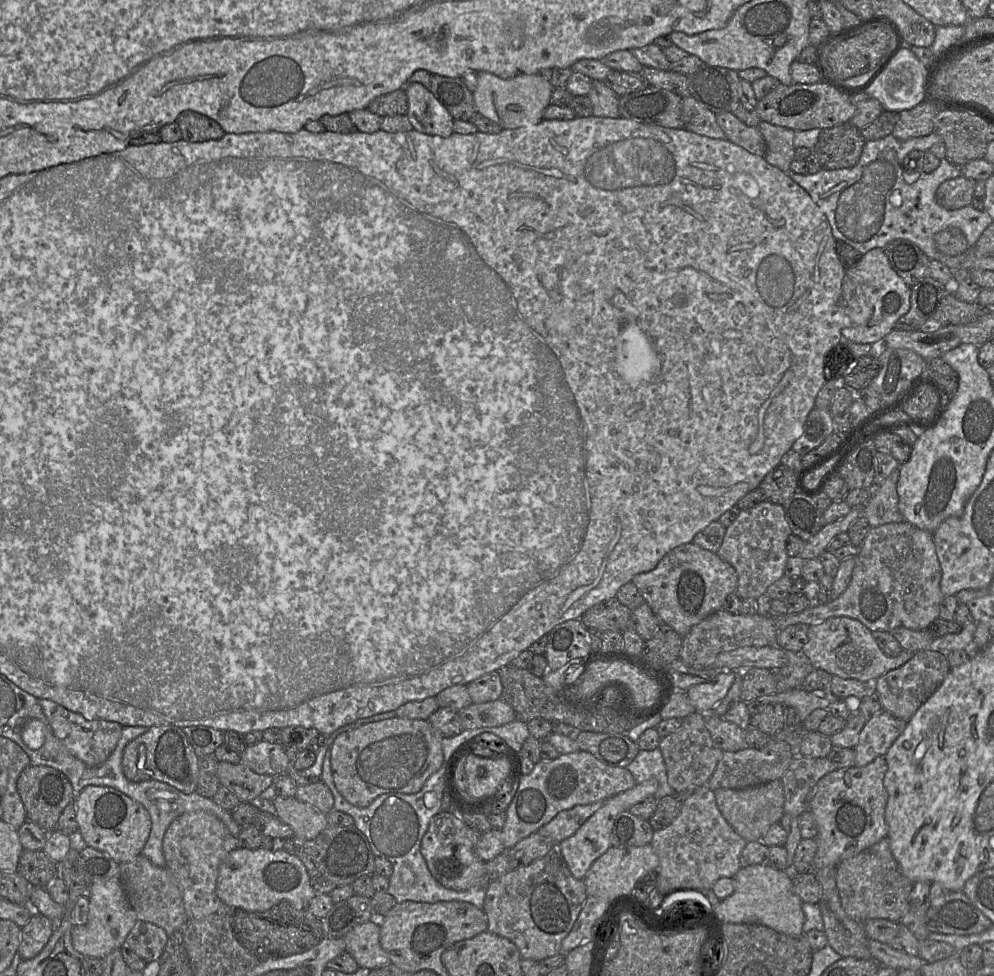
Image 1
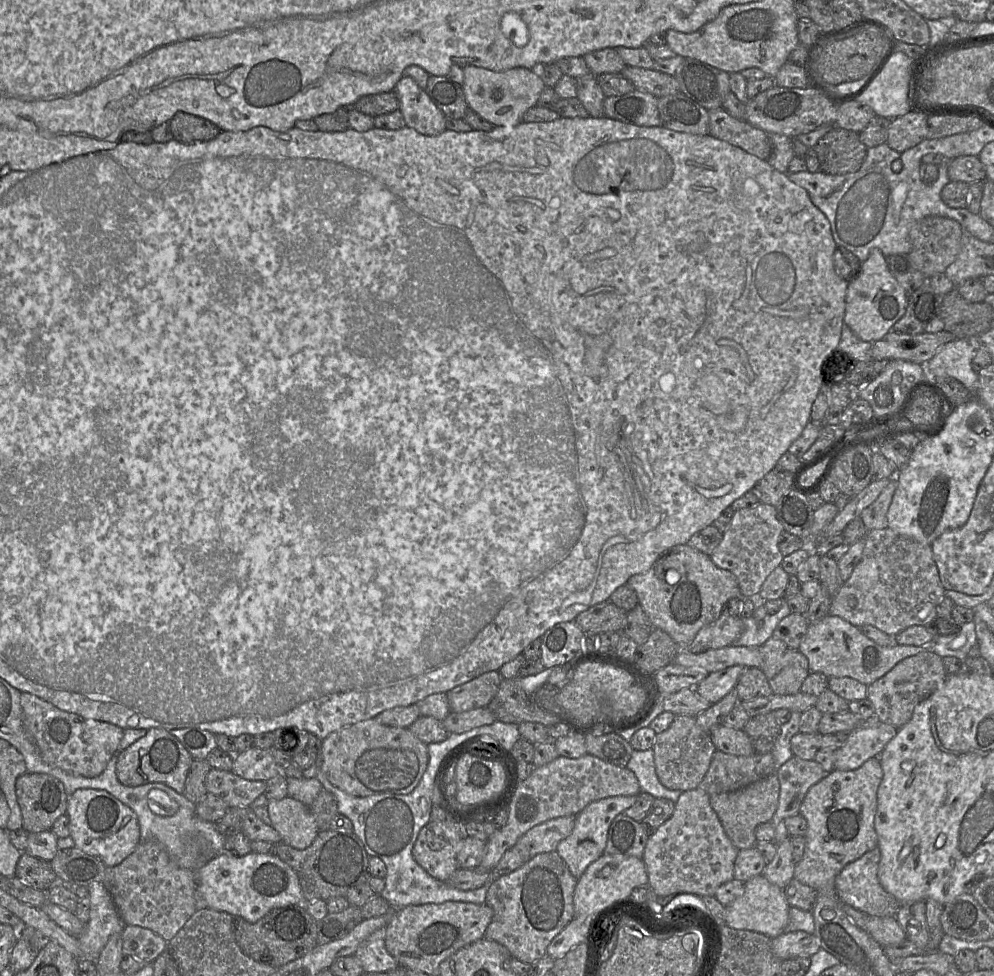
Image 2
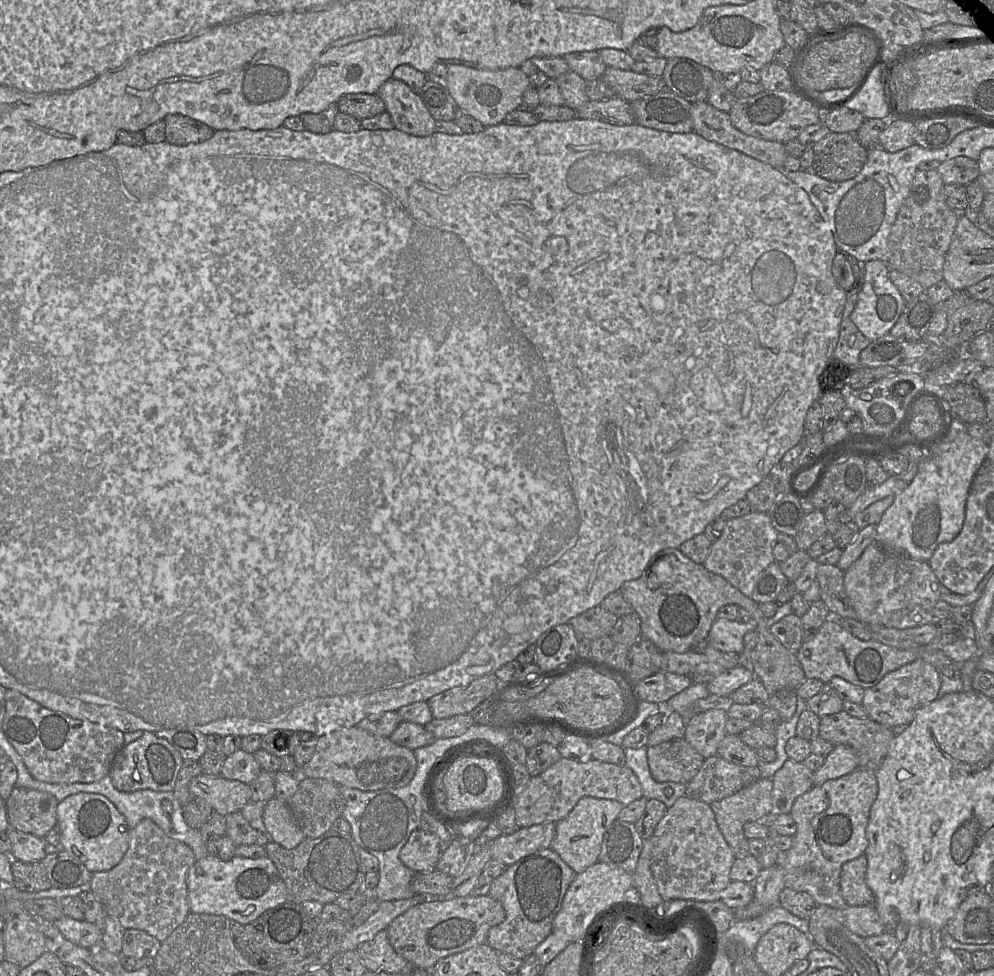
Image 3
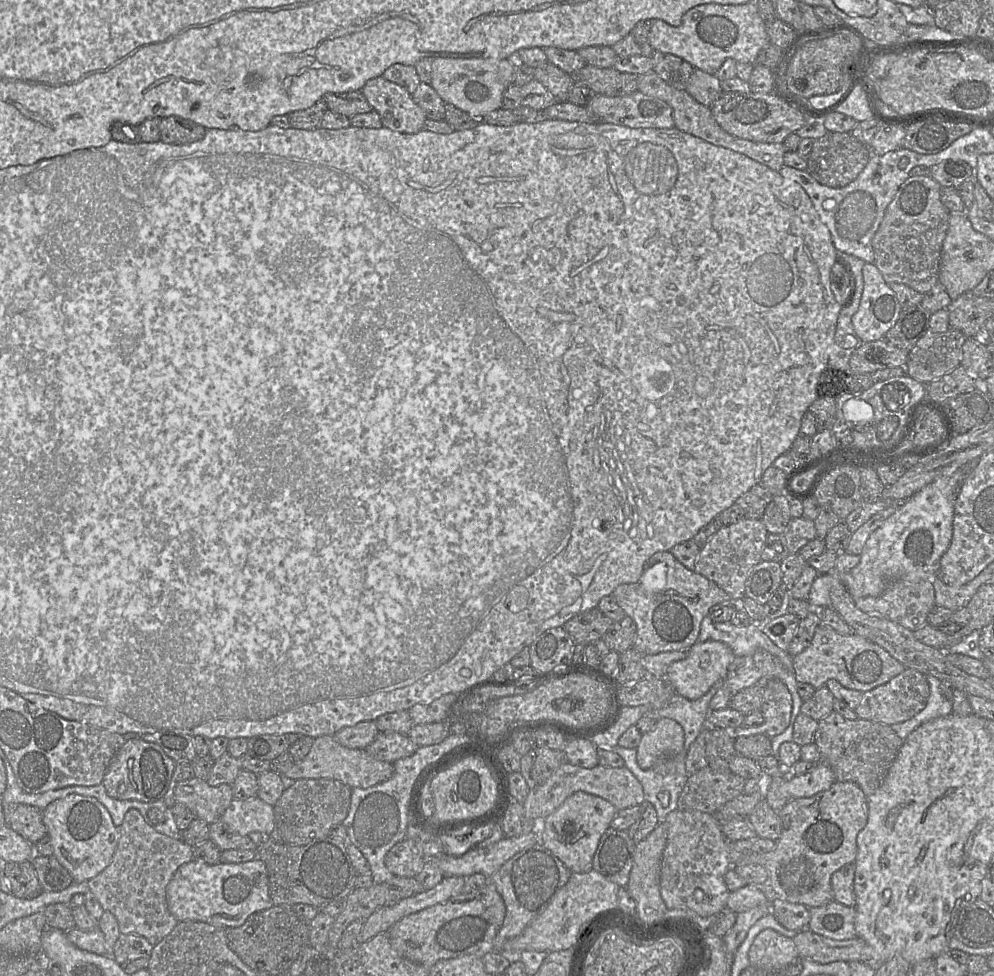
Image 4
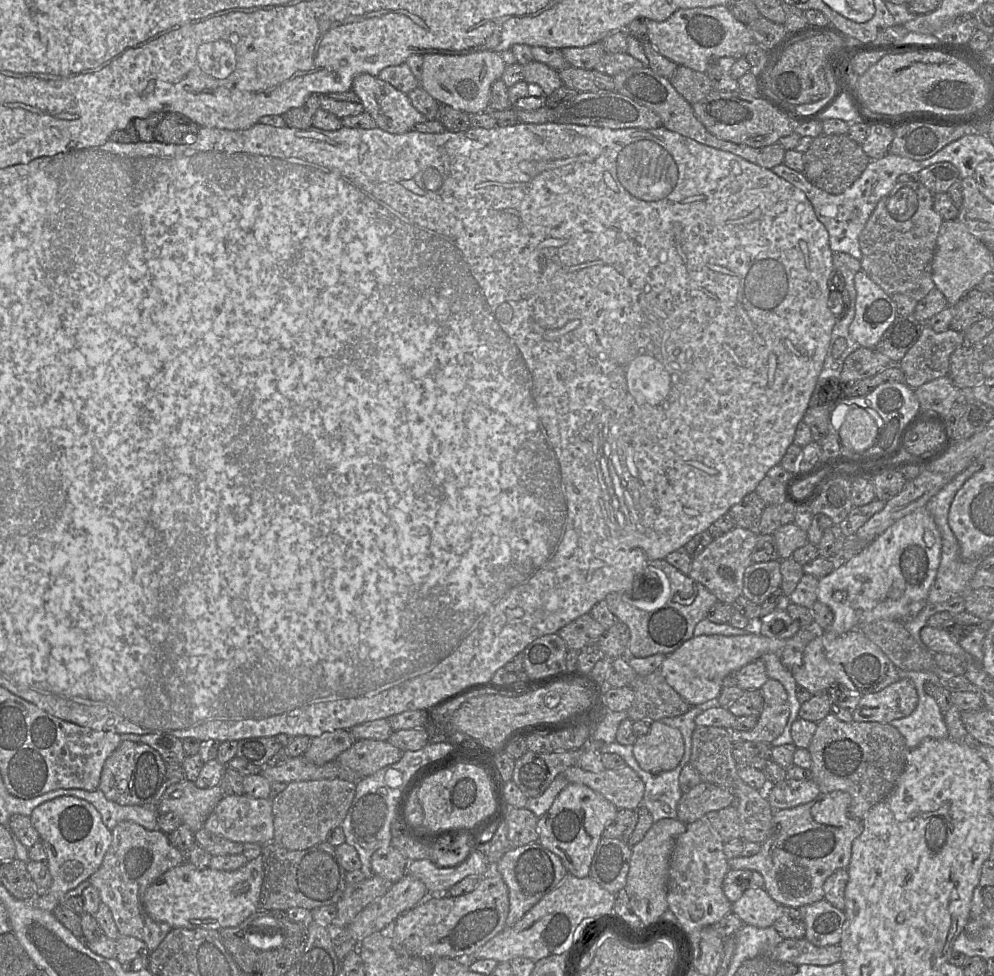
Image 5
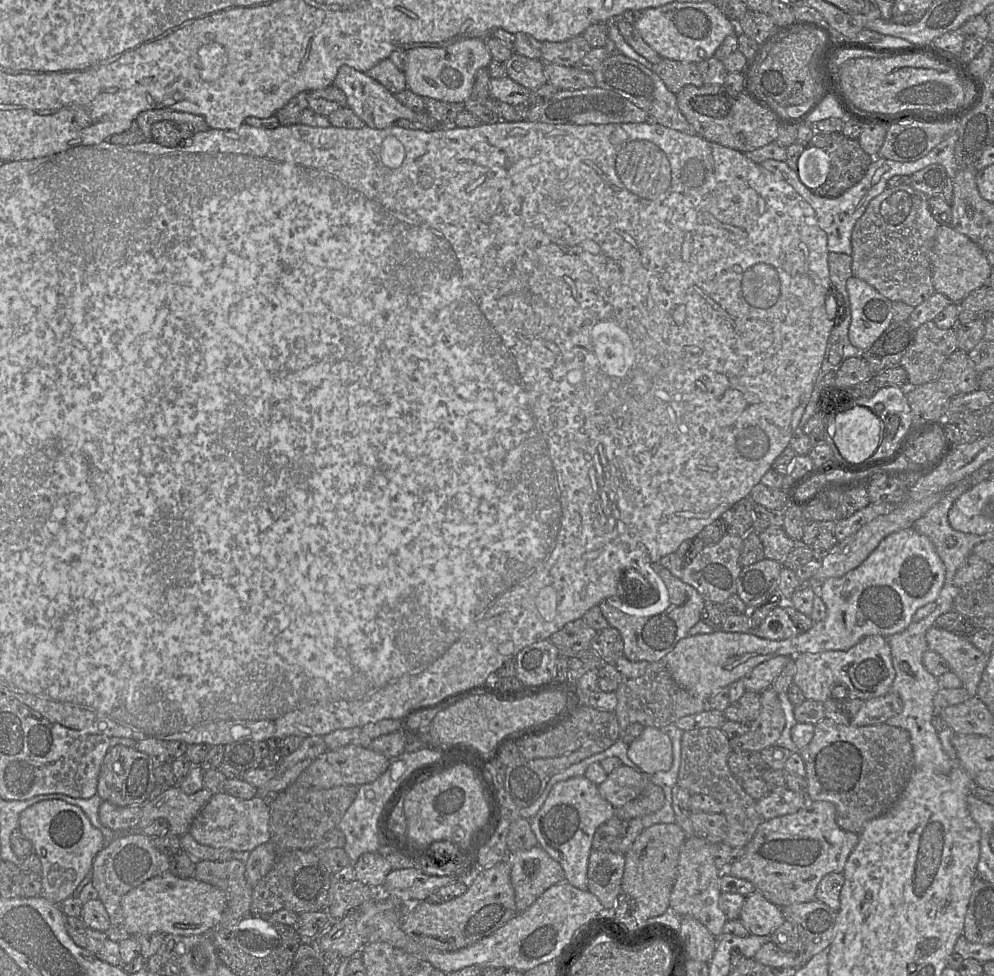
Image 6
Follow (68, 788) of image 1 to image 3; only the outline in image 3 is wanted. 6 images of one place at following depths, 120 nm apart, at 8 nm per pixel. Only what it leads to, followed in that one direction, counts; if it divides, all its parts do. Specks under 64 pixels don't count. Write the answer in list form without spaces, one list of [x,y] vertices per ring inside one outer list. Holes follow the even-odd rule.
[[[15,786],[5,801],[10,828],[45,837],[57,824],[58,803],[48,792]]]

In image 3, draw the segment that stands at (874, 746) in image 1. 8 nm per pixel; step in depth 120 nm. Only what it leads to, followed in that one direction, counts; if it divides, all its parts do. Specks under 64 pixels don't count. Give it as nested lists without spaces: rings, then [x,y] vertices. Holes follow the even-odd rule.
[[[839,744],[825,757],[823,765],[814,772],[813,785],[845,776],[858,768],[858,757],[853,749]]]

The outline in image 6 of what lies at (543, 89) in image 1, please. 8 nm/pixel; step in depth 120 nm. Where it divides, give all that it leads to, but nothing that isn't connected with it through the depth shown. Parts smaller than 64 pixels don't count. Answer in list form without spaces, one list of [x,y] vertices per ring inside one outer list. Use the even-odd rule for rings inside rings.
[[[461,38],[441,47],[416,47],[407,50],[408,63],[404,74],[407,80],[407,89],[424,99],[435,99],[444,102],[465,103],[471,96],[474,85],[474,76],[478,69],[487,68],[493,57],[481,38]]]

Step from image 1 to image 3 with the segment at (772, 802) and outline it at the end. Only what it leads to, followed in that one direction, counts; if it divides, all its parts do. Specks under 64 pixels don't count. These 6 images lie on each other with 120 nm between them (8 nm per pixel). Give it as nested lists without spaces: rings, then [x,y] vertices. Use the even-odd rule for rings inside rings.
[[[762,778],[744,787],[735,794],[711,803],[718,827],[726,842],[731,847],[736,859],[750,854],[749,839],[744,835],[743,827],[748,822],[762,821],[770,817],[772,809],[771,793],[773,782],[771,778]]]

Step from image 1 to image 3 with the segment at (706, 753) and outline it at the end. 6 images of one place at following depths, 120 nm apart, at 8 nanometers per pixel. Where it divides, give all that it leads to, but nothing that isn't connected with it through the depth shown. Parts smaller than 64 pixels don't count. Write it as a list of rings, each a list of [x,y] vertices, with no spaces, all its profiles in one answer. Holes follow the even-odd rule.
[[[684,737],[647,747],[647,757],[655,781],[683,784],[695,777],[705,761]]]

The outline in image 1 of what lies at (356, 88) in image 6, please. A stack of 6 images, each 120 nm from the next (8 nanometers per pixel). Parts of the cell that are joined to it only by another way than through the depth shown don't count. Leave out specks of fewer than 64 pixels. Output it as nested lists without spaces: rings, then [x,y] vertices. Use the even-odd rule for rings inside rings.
[[[408,83],[403,89],[408,97],[406,115],[415,131],[440,137],[454,133],[454,118],[429,89],[421,83]]]

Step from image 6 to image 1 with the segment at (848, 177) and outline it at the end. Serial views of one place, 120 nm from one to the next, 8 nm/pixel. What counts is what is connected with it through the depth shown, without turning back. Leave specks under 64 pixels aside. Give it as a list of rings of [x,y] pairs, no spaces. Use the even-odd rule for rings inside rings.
[[[843,123],[821,129],[813,152],[822,169],[851,168],[858,163],[865,142],[859,128]]]

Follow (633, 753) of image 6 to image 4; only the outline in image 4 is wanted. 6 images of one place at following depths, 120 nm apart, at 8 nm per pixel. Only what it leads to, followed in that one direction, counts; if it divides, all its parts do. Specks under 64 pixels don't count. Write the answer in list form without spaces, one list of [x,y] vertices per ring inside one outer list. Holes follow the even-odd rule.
[[[670,718],[657,720],[652,730],[642,734],[636,748],[639,767],[649,769],[660,759],[677,755],[683,751],[684,741],[684,730],[678,722]]]

